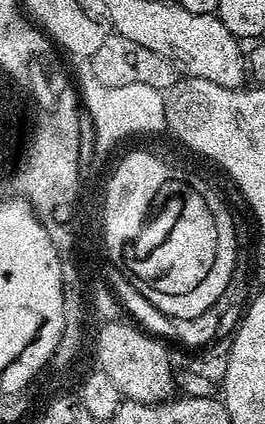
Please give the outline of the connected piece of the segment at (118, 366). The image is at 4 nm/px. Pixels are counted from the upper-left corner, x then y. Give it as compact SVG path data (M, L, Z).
M110 321L96 328L96 366L107 373L111 381L115 381L115 389L119 389L126 400L135 403L164 403L165 400L174 398L175 365L169 360L169 351L165 348L168 346L140 326L129 323Z

